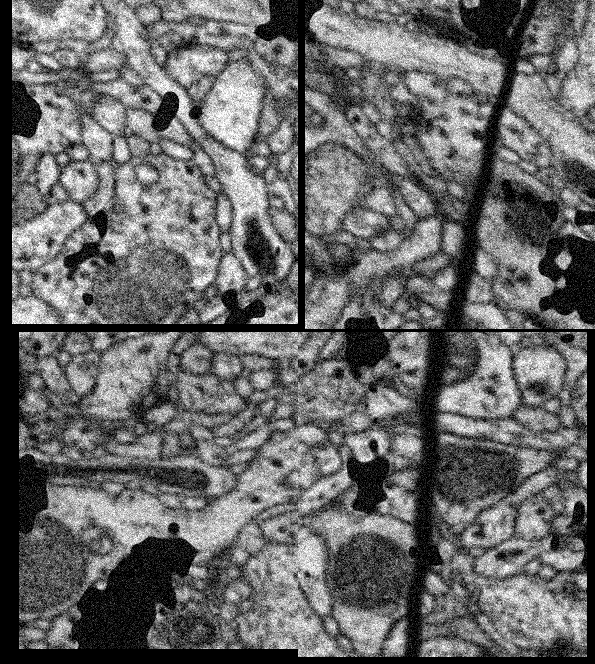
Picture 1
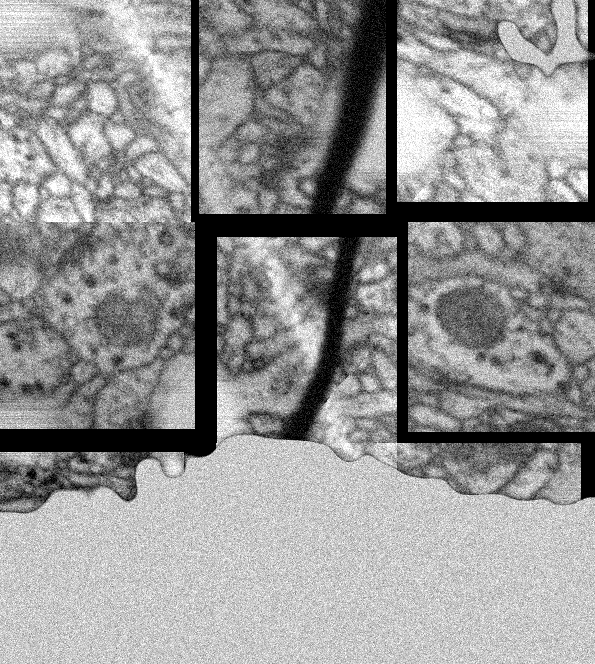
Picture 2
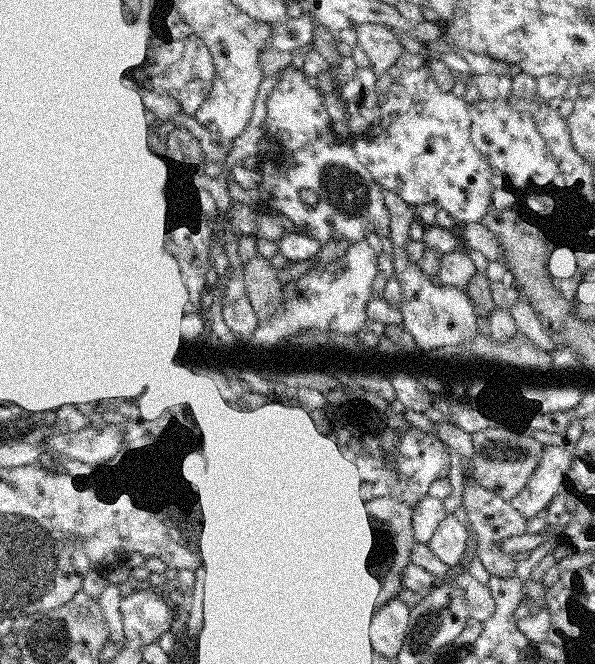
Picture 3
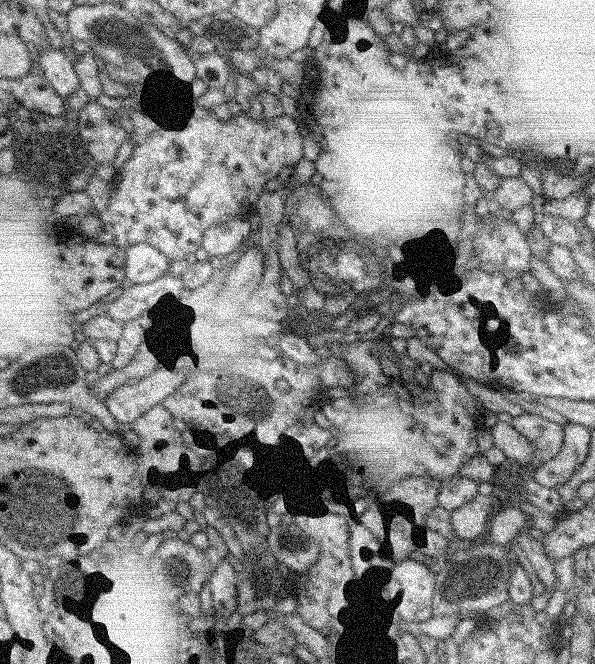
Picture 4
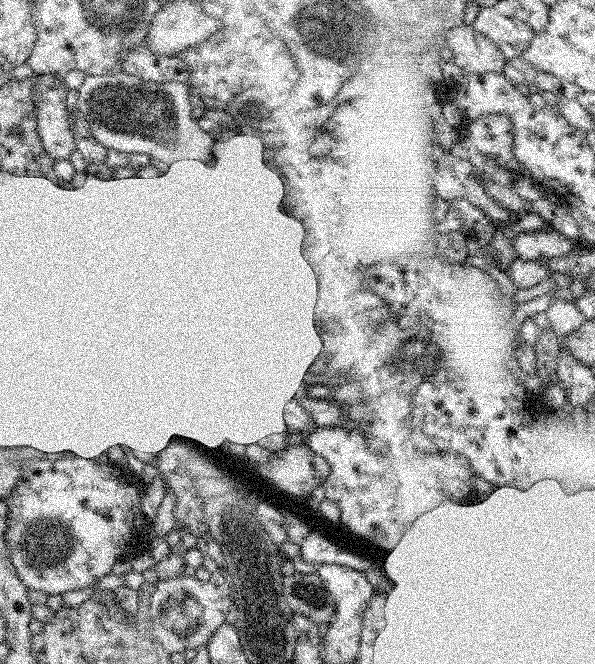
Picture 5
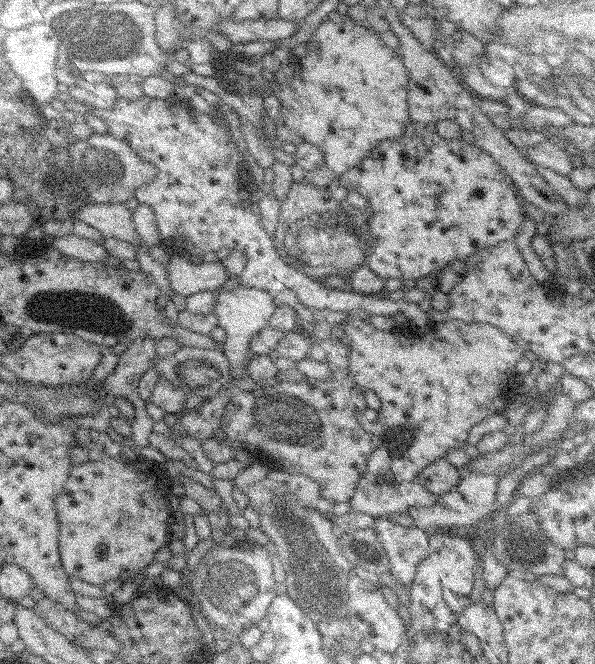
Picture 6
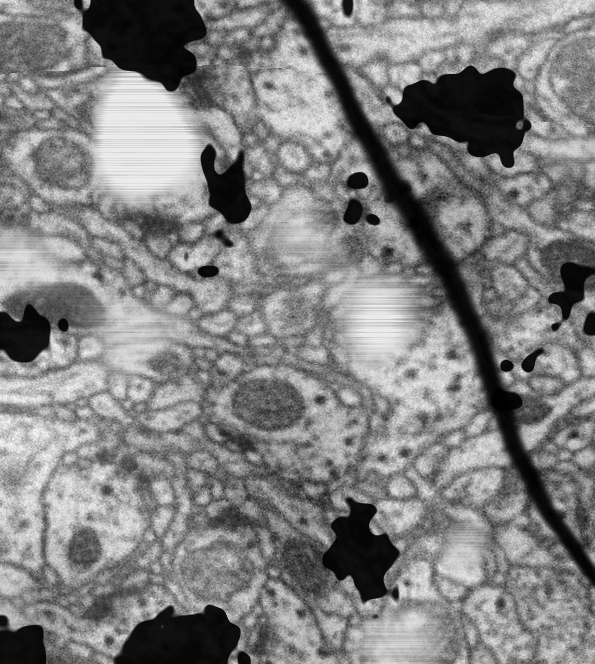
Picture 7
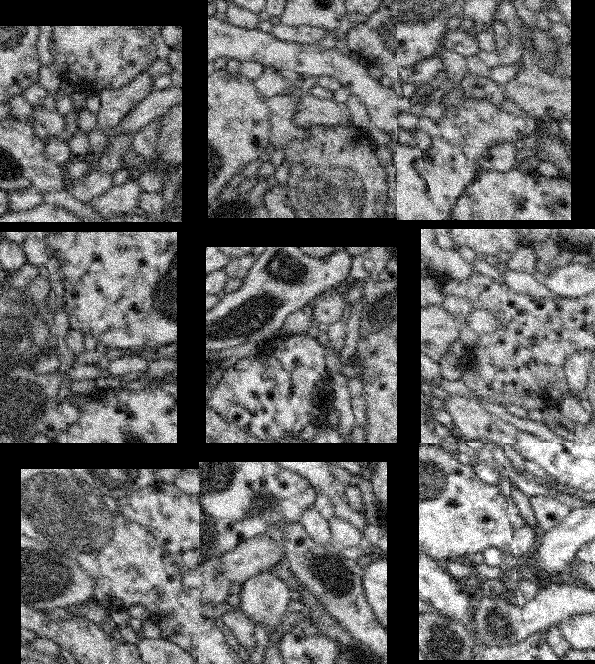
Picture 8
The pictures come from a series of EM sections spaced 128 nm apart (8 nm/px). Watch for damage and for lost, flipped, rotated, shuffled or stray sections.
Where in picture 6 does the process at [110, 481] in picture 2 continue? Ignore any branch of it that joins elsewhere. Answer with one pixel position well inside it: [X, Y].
[311, 427]

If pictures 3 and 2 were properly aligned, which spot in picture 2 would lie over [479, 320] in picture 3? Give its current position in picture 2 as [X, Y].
[481, 245]

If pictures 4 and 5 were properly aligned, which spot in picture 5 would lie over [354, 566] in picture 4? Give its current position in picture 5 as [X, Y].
[354, 622]

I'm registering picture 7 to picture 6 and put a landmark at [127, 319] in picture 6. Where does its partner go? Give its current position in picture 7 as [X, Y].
[95, 311]

